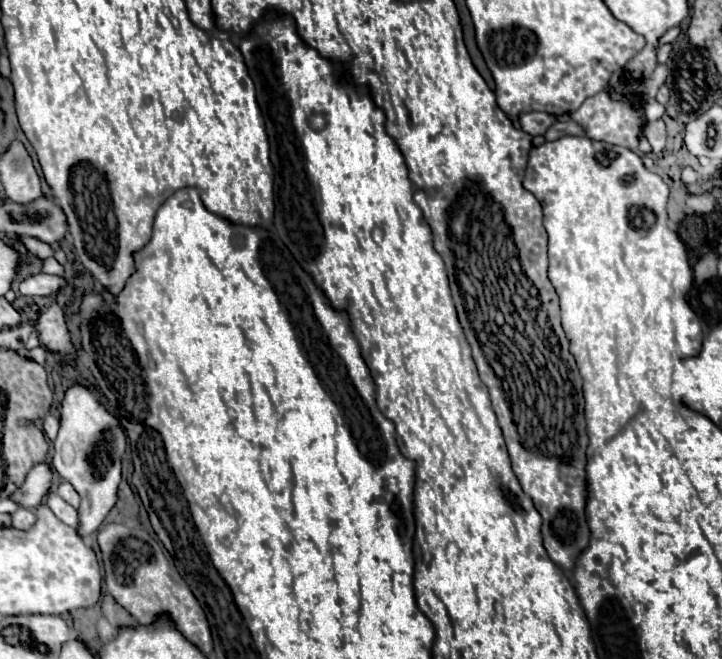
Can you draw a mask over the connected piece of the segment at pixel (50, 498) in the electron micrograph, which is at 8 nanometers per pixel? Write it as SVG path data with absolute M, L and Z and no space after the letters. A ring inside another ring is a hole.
M48 491L48 495L46 495L46 507L62 521L62 523L66 523L66 525L70 525L70 527L78 527L78 511L74 509L74 507L70 507L56 491Z

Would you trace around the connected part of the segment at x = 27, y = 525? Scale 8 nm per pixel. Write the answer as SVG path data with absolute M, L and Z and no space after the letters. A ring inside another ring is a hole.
M18 509L12 513L12 527L16 529L32 529L36 523L36 513L30 509Z

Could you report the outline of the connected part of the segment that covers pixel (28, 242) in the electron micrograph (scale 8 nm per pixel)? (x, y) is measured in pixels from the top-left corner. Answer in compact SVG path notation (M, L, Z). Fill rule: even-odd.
M22 237L22 243L24 243L24 247L26 247L28 253L36 255L36 257L42 259L42 261L54 255L54 249L52 249L48 243L40 241L40 239L34 239L34 237Z

